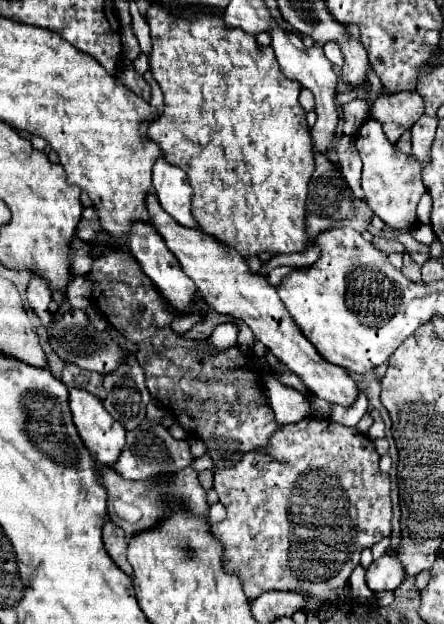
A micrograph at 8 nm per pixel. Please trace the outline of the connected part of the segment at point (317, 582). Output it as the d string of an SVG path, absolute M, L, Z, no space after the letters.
M303 418L295 424L287 424L283 430L279 430L271 436L267 446L253 450L253 452L245 452L241 456L241 460L229 468L215 470L215 490L219 494L221 504L227 508L227 518L219 524L213 524L211 530L223 542L227 568L241 576L245 596L249 600L253 600L269 590L285 590L285 592L299 592L301 596L315 598L319 602L335 602L343 594L345 584L349 584L351 572L359 566L361 550L371 548L375 542L379 542L381 538L391 534L391 520L393 520L391 480L389 480L389 474L383 474L379 470L379 456L377 456L373 444L361 432L357 432L357 428L341 426L329 418Z

